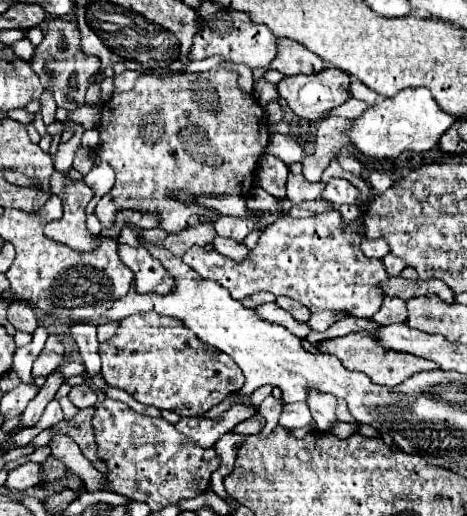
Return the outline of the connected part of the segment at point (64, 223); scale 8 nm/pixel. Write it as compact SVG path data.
M54 172L50 176L50 194L62 198L62 218L44 226L44 234L50 240L70 246L72 250L86 252L98 246L100 236L94 236L86 228L86 204L94 198L92 188L88 188L82 180L72 180L62 172Z

